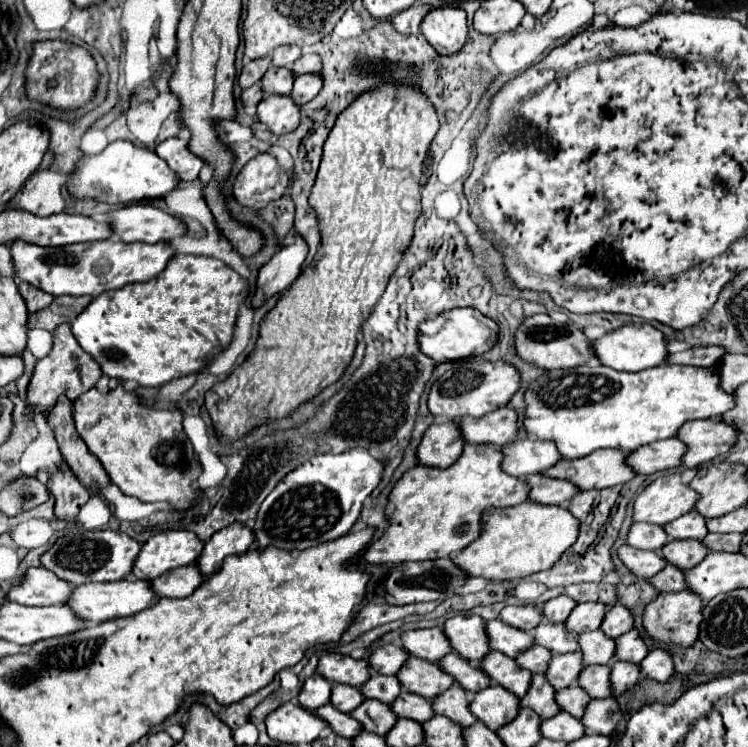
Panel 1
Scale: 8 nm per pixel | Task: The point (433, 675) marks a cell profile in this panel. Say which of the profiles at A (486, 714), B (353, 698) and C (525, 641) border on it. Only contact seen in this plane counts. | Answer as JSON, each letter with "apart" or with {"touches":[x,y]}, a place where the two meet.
{"A":"apart","B":"apart","C":"apart"}

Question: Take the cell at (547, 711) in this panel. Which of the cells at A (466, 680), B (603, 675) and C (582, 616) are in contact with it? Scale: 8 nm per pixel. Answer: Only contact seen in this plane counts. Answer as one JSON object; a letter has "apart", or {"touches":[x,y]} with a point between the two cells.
{"A":"apart","B":"apart","C":"apart"}

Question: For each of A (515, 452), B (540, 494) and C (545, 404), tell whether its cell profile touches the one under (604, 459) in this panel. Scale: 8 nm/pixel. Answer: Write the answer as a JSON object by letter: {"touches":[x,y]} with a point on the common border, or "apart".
{"A":{"touches":[551,465]},"B":{"touches":[560,479]},"C":{"touches":[594,451]}}

